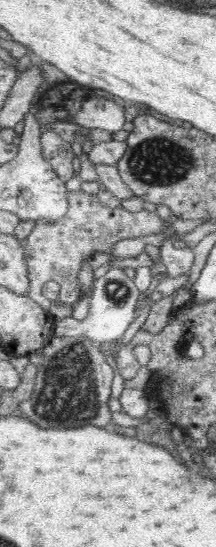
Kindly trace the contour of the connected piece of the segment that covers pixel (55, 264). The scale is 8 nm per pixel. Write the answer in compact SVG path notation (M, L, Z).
M82 190L68 191L67 201L69 202L69 206L63 216L56 221L52 221L52 223L43 223L43 221L41 223L40 221L34 223L32 231L29 233L24 243L24 254L29 281L26 295L40 309L46 311L48 311L51 306L51 303L43 293L43 287L46 283L52 281L52 285L59 290L59 296L62 300L68 300L68 302L77 301L79 297L78 274L80 271L80 261L82 261L82 259L88 259L88 253L94 255L95 252L104 253L104 251L110 251L110 245L119 239L150 235L150 233L158 231L158 229L162 227L162 224L165 224L166 220L168 220L160 218L154 211L148 212L145 209L140 212L129 212L122 206L110 209L108 206L104 206L96 195L84 193Z

